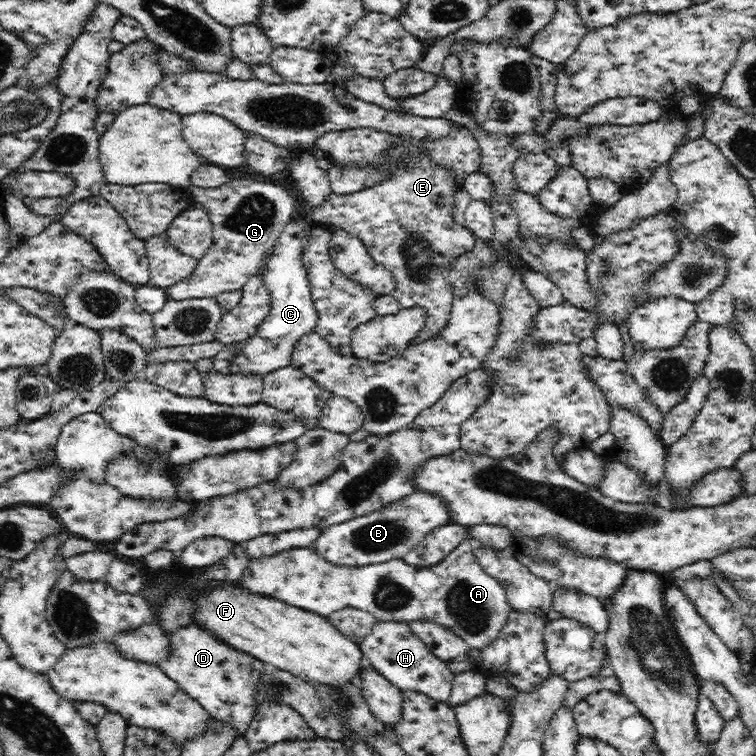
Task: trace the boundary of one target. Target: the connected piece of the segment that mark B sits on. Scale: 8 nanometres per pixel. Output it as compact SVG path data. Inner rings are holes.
M418 487L412 494L389 502L380 510L369 511L324 527L314 545L324 558L344 566L364 566L368 563L403 559L421 538L452 520L451 507L442 494Z

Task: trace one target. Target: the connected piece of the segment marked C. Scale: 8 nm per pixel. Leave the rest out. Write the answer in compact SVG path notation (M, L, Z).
M309 210L303 212L304 218L294 219L296 222L286 226L276 240L272 254L267 258L261 270L261 281L268 289L270 310L262 320L256 335L243 342L224 345L218 354L213 355L212 366L207 373L222 377L232 376L266 376L272 371L291 364L291 355L298 342L313 332L318 320L316 309L309 296L308 280L305 269L301 266L300 250L305 224L313 223Z

